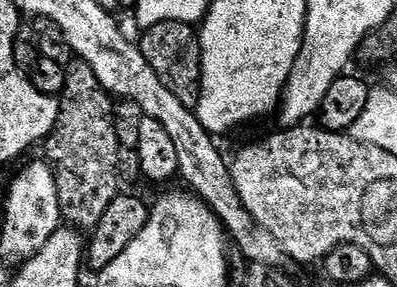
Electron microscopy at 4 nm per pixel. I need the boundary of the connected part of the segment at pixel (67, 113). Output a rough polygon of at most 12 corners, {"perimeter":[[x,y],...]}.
{"perimeter":[[68,63],[44,140],[59,210],[94,230],[121,192],[114,99]]}

